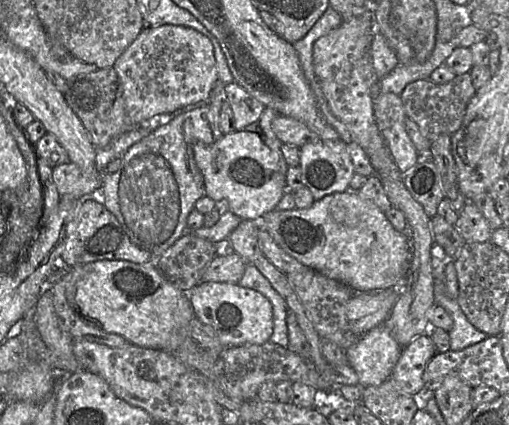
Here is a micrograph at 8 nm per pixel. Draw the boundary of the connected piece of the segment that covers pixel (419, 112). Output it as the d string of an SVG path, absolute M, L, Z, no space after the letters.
M469 73L456 75L451 81L436 84L430 79L420 79L409 83L401 93L406 117L412 119L422 134L431 142L442 134L453 135L461 126L467 104L476 94Z

